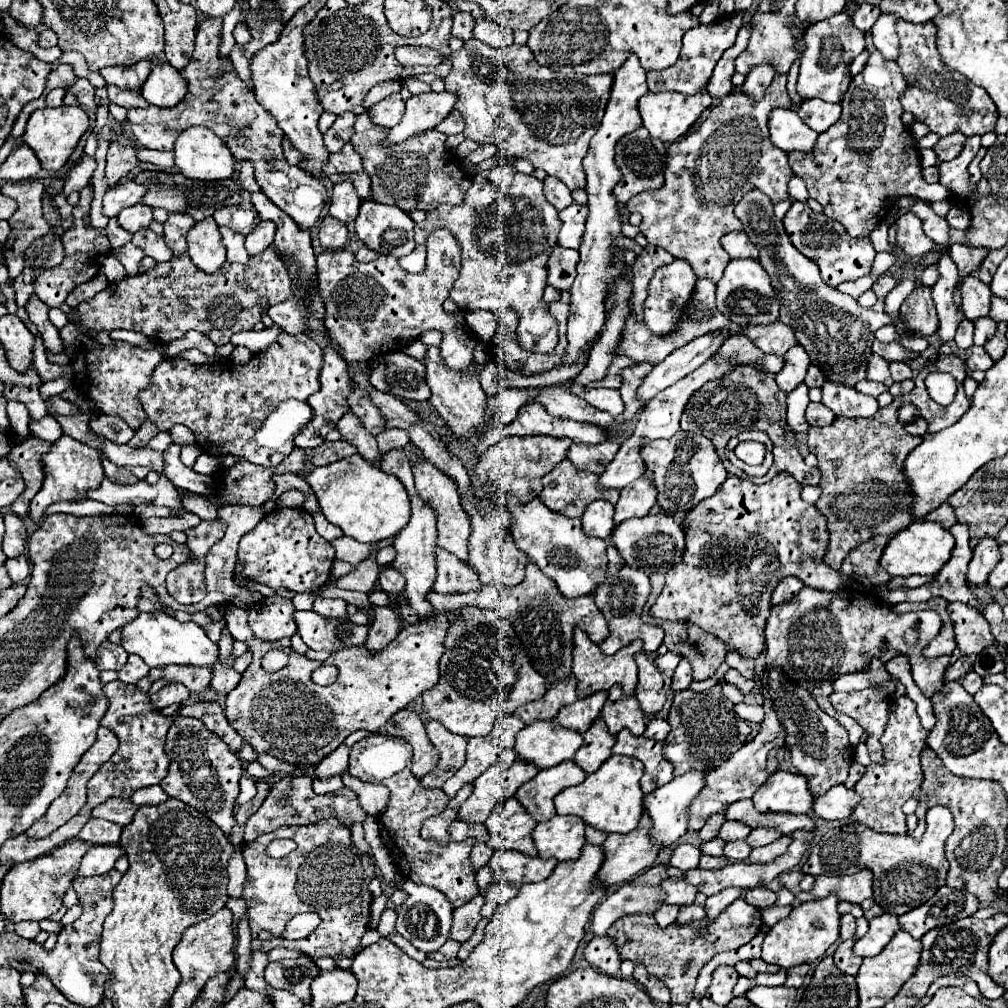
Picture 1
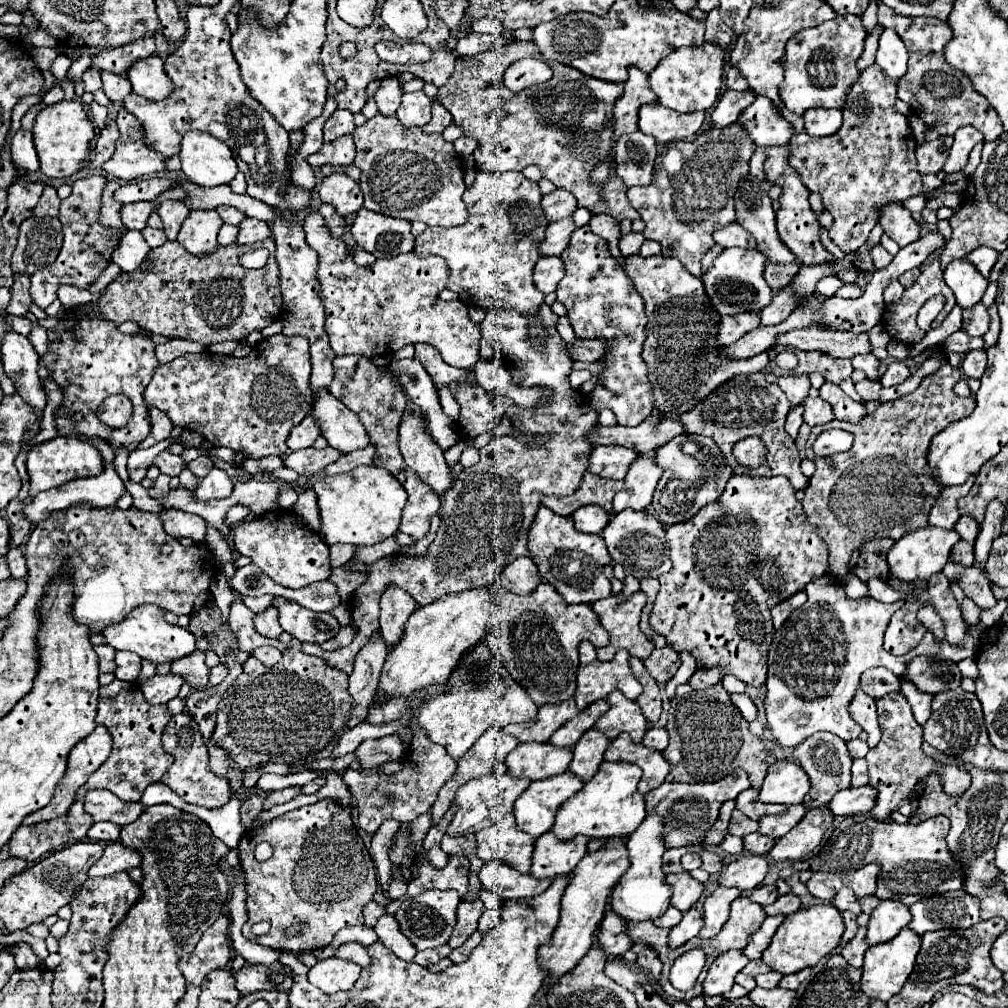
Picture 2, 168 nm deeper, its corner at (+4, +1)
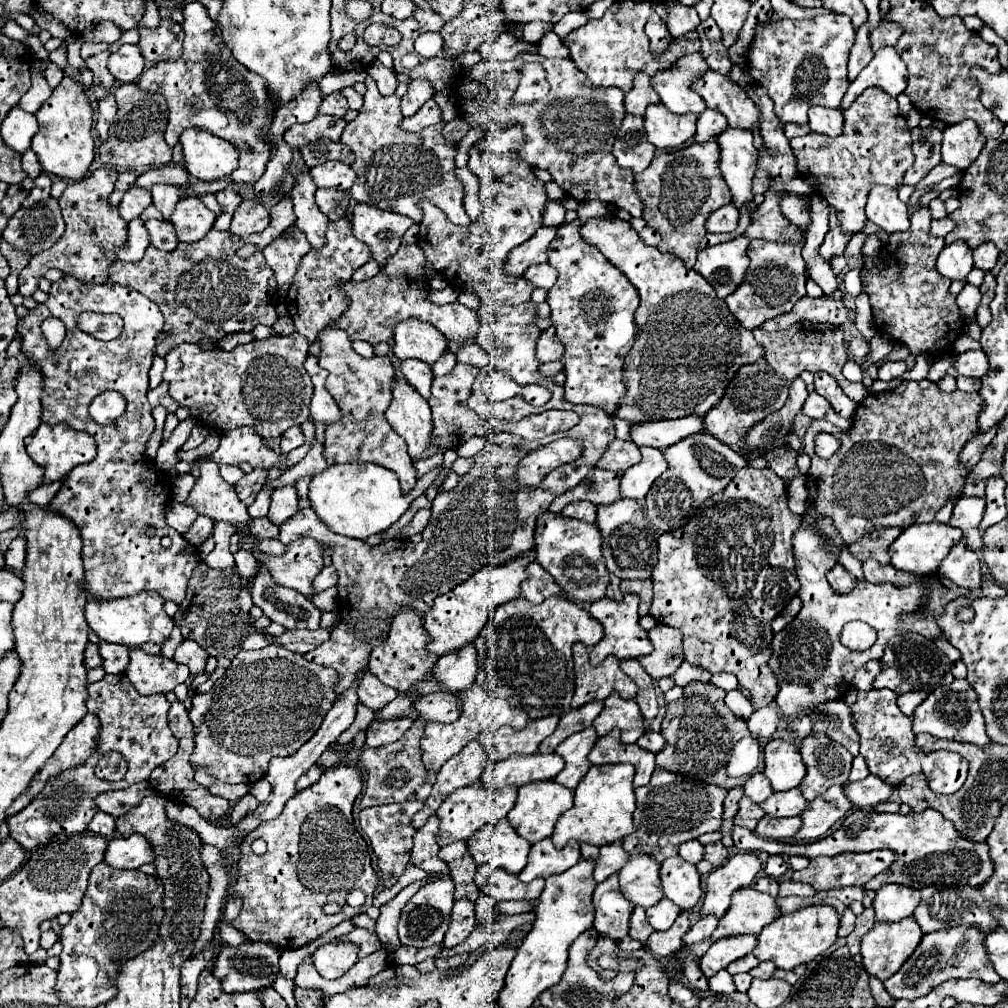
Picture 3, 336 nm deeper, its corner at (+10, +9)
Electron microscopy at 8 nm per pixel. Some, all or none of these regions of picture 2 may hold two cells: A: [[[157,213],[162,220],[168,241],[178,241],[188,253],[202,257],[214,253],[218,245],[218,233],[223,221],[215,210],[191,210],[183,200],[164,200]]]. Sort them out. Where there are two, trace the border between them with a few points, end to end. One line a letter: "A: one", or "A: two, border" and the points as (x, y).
A: two, border (190, 209), (177, 232), (177, 239)

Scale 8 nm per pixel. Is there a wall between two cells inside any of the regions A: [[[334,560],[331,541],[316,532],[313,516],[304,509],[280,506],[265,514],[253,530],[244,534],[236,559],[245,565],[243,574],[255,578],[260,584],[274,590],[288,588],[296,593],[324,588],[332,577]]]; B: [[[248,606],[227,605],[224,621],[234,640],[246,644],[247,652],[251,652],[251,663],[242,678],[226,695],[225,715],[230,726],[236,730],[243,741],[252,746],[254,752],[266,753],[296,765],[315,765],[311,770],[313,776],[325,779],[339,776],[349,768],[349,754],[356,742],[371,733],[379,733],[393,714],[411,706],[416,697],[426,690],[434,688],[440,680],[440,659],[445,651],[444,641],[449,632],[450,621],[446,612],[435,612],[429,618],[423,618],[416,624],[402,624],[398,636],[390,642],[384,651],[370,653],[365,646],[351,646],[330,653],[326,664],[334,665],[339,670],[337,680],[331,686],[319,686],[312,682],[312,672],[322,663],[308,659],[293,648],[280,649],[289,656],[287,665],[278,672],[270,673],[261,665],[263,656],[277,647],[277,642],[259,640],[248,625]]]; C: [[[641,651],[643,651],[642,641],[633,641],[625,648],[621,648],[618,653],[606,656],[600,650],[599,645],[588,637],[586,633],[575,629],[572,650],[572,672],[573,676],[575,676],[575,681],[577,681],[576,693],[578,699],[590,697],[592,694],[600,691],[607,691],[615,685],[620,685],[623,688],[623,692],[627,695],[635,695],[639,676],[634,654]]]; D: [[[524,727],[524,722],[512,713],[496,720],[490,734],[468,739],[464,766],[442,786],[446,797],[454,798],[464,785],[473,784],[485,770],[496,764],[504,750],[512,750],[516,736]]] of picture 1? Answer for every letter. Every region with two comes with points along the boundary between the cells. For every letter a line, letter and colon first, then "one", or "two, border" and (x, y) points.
A: one
B: two, border (370, 733), (364, 729), (356, 729), (315, 765)
C: one
D: one

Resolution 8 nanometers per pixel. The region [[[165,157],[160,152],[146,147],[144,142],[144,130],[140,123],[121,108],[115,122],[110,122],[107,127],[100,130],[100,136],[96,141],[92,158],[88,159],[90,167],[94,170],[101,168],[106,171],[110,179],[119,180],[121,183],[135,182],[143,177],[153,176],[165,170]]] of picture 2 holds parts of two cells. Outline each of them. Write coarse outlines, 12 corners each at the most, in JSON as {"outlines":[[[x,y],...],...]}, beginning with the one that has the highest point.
{"outlines":[[[121,108],[115,151],[101,165],[110,179],[135,182],[165,170],[144,130]],[[116,122],[100,130],[92,158],[94,170],[115,151],[119,132]]]}

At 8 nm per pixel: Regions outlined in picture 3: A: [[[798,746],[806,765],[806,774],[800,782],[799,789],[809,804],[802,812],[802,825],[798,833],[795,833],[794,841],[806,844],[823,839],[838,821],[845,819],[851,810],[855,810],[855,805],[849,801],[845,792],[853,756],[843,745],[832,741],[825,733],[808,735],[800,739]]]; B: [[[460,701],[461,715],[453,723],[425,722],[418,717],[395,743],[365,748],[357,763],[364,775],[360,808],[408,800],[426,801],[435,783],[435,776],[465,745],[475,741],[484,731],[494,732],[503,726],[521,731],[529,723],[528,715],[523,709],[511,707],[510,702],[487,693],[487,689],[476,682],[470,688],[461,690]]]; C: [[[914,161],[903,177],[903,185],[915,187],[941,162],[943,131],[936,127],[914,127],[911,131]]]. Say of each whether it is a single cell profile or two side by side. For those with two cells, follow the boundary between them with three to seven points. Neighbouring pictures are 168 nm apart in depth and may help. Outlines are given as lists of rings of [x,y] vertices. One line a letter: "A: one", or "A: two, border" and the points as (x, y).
A: two, border (844, 784), (832, 785), (809, 802)
B: two, border (427, 722), (419, 742), (420, 758), (421, 763), (434, 776)
C: one

